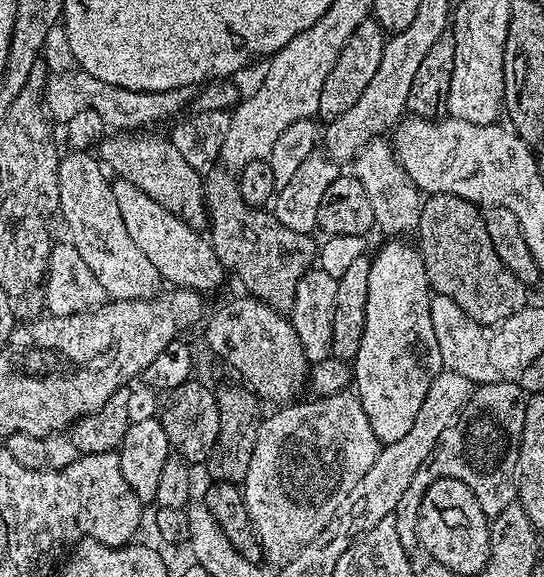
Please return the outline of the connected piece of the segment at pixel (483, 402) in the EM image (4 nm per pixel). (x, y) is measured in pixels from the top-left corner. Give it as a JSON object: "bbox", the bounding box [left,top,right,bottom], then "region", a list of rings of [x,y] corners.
{"bbox":[394,381,528,551],"region":[[[515,381],[477,384],[473,388],[472,398],[444,428],[431,457],[422,467],[418,467],[414,479],[410,479],[410,487],[406,487],[406,492],[398,503],[394,516],[398,539],[402,539],[404,549],[412,551],[420,544],[416,528],[422,495],[426,495],[430,483],[434,483],[439,477],[471,479],[477,486],[484,485],[482,497],[485,502],[492,501],[495,497],[500,503],[517,500],[516,464],[522,443],[522,427],[526,423],[527,406],[528,397],[523,387]]]}

